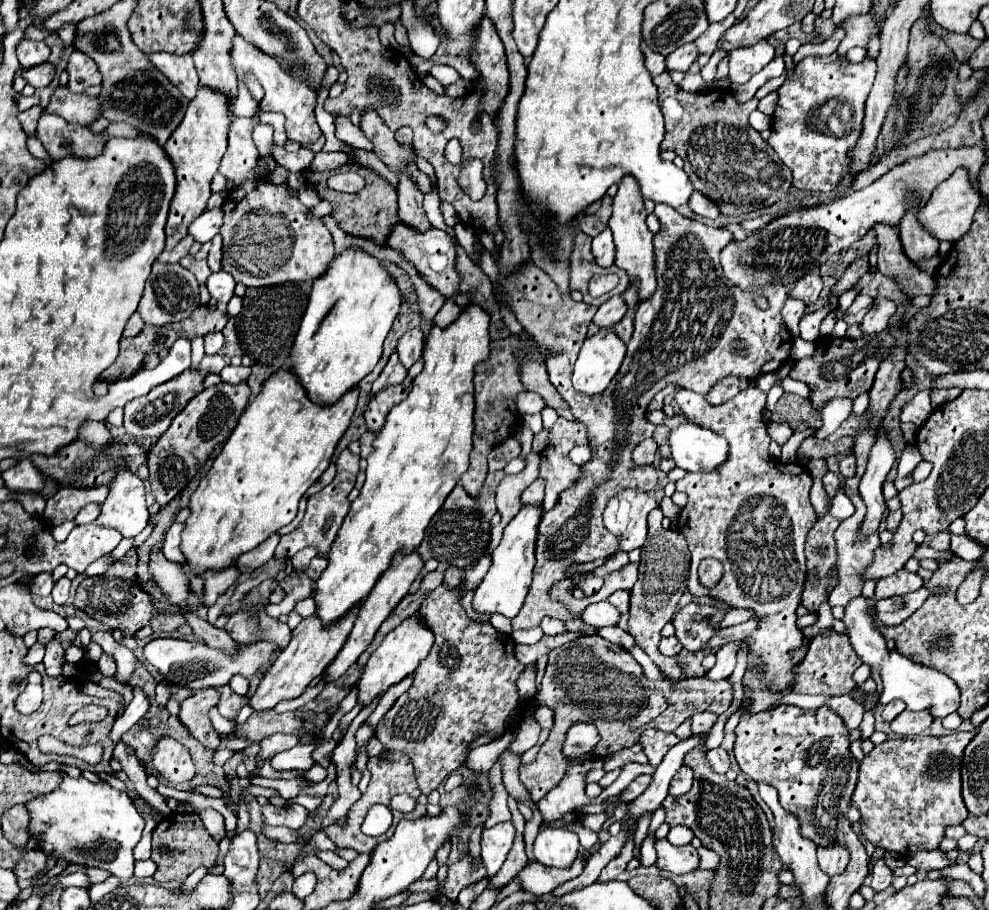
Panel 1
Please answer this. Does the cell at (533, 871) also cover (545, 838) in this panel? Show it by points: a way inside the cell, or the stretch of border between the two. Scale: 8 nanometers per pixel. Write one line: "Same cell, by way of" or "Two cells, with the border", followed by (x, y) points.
Two cells, with the border (535, 859), (544, 864), (544, 866), (568, 869), (576, 861), (579, 849), (581, 848)

